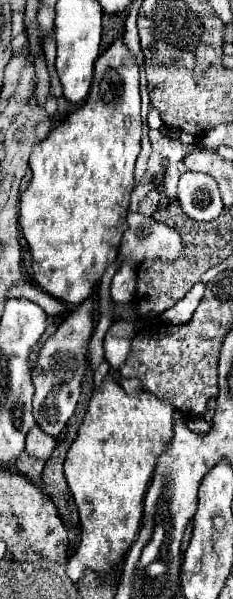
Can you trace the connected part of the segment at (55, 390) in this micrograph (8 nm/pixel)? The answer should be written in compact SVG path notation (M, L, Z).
M87 298L79 310L75 310L69 318L65 318L57 332L43 344L39 352L39 360L33 366L33 386L35 386L35 396L33 396L33 414L37 426L45 430L47 434L53 434L55 438L59 432L65 428L67 420L73 416L79 394L81 394L81 380L85 372L85 356L87 356L87 344L93 328L93 302Z

